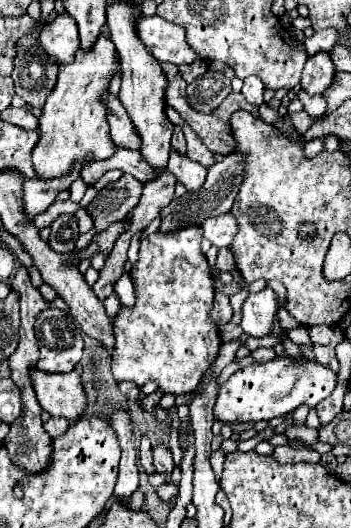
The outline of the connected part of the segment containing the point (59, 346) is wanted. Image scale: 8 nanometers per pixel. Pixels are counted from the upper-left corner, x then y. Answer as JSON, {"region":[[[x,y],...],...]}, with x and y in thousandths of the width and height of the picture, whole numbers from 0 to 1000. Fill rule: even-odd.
{"region":[[[137,583],[108,598],[97,625],[114,655],[103,697],[137,708],[211,701],[239,659],[211,602],[182,587]]]}

